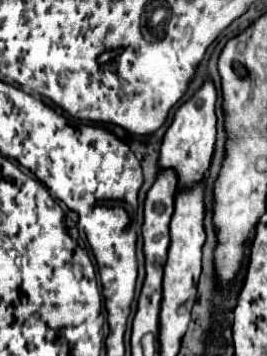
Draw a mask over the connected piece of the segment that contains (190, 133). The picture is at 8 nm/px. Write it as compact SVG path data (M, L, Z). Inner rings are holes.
M205 79L201 89L175 111L173 123L165 131L159 165L163 169L173 167L177 171L179 187L185 187L185 185L191 185L191 183L199 181L207 173L207 169L211 165L215 133L217 133L215 103L217 103L217 87L215 87L215 83L211 79Z

